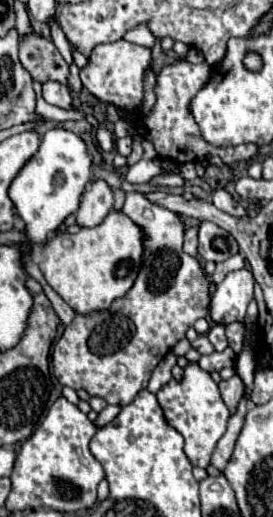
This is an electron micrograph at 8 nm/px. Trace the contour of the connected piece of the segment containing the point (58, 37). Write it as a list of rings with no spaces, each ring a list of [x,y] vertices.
[[[52,20],[52,22],[50,22],[50,30],[52,30],[54,44],[56,44],[56,48],[60,50],[62,58],[64,58],[68,64],[72,64],[72,50],[70,50],[70,44],[68,44],[68,40],[66,40],[64,32],[60,30],[60,26],[56,24],[56,20]]]

